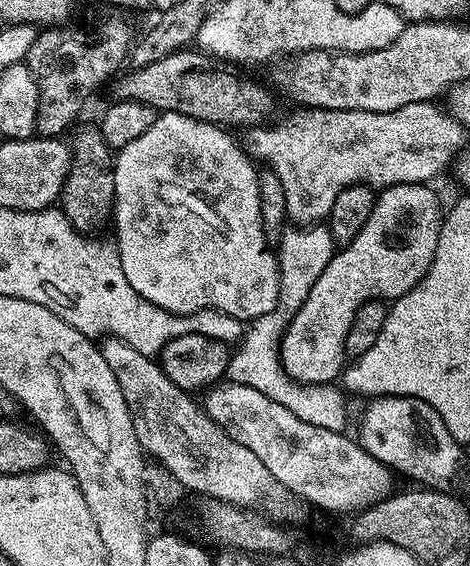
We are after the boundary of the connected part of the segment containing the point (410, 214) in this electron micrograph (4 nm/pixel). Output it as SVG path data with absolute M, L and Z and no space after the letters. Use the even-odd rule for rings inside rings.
M419 182L384 187L377 195L371 220L367 220L363 232L359 232L355 240L342 245L327 268L323 268L323 276L315 280L315 288L311 288L307 300L303 300L303 308L293 314L281 341L281 363L293 381L306 384L336 383L342 377L347 362L347 334L361 305L374 300L401 298L423 281L433 263L443 221L443 206L441 210L441 202L433 188L432 185Z

